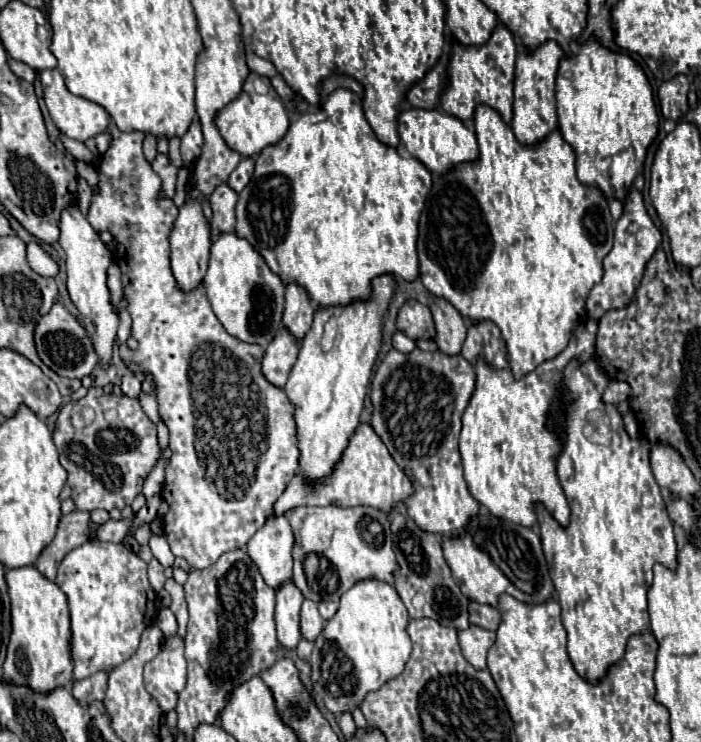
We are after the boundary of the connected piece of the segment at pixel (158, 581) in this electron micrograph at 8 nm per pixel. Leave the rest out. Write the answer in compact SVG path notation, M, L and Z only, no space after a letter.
M151 560L149 562L149 582L151 582L151 586L153 586L155 592L161 592L163 590L163 584L165 584L163 566L157 560Z

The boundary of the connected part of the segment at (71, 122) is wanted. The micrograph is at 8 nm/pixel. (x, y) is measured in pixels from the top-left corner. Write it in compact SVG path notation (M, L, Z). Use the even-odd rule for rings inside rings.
M57 68L53 70L43 70L41 72L41 82L43 82L43 98L45 98L45 104L49 108L49 114L55 122L55 126L67 134L69 138L75 138L75 140L89 140L101 132L105 132L105 128L109 126L109 114L103 106L91 102L91 100L85 100L81 96L75 96L67 90L65 82L63 82L63 76L59 74Z

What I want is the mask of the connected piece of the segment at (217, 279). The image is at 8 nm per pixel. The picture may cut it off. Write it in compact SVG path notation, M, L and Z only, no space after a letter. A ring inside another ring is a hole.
M235 232L219 234L219 238L211 244L203 284L215 316L231 336L263 348L275 338L281 328L285 284L279 274L269 270L267 262L261 258L261 254L257 254L257 250L253 250L249 242L245 242L245 238L237 238Z

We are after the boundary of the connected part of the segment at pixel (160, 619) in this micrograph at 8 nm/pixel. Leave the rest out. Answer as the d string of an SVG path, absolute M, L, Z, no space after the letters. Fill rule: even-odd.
M161 610L159 616L157 616L157 626L163 630L165 638L173 636L177 632L177 620L175 620L173 612L171 610Z

